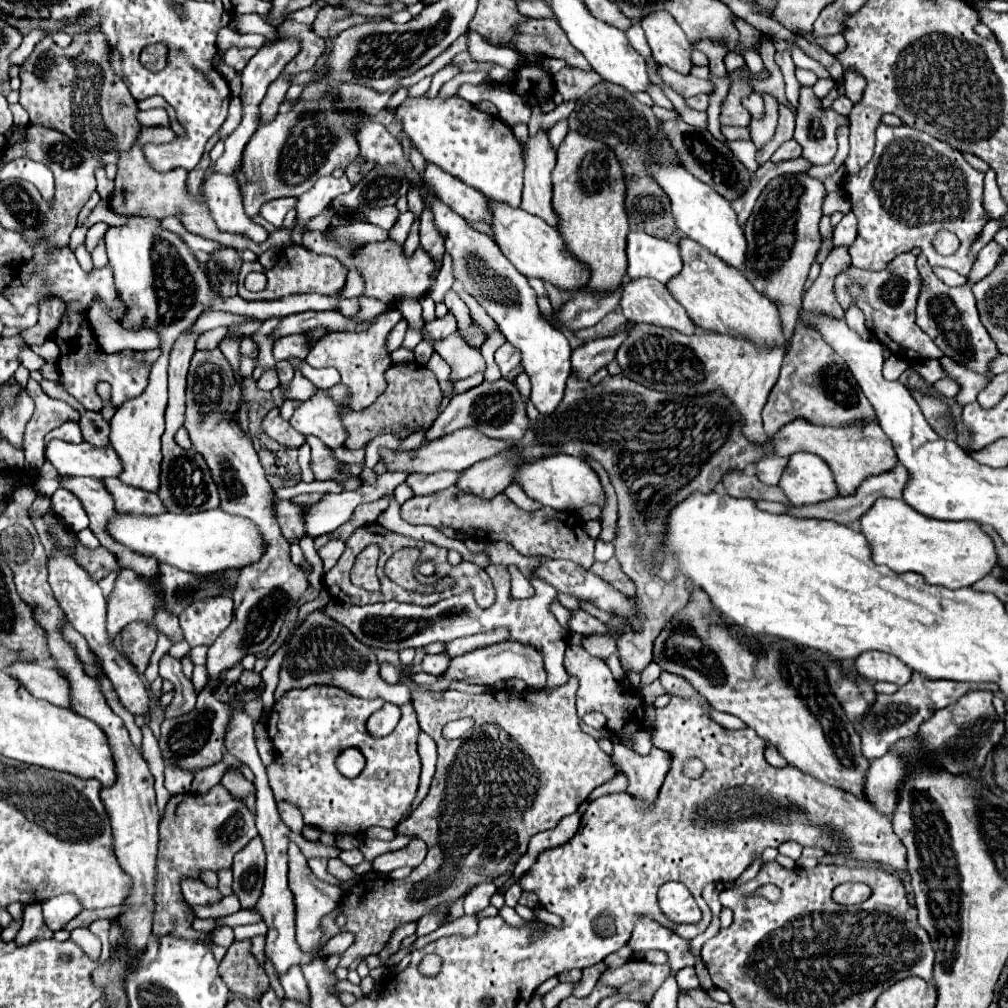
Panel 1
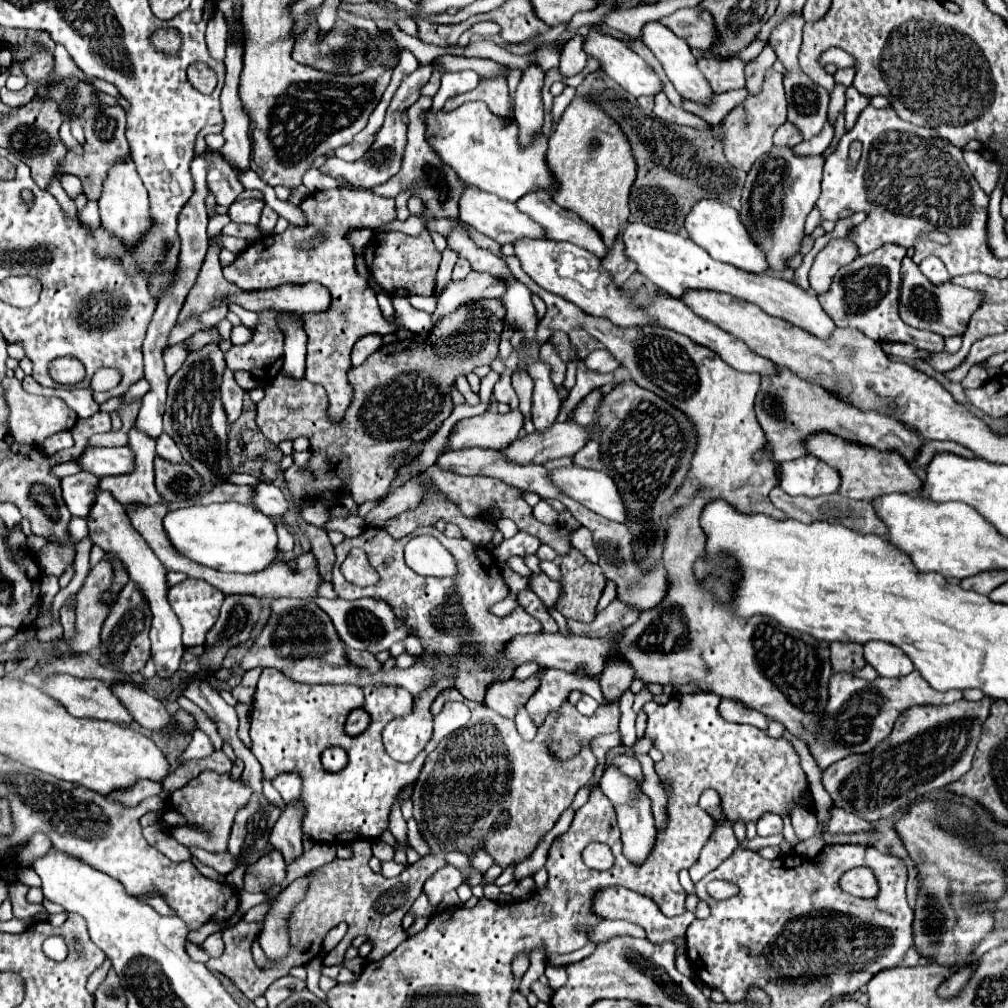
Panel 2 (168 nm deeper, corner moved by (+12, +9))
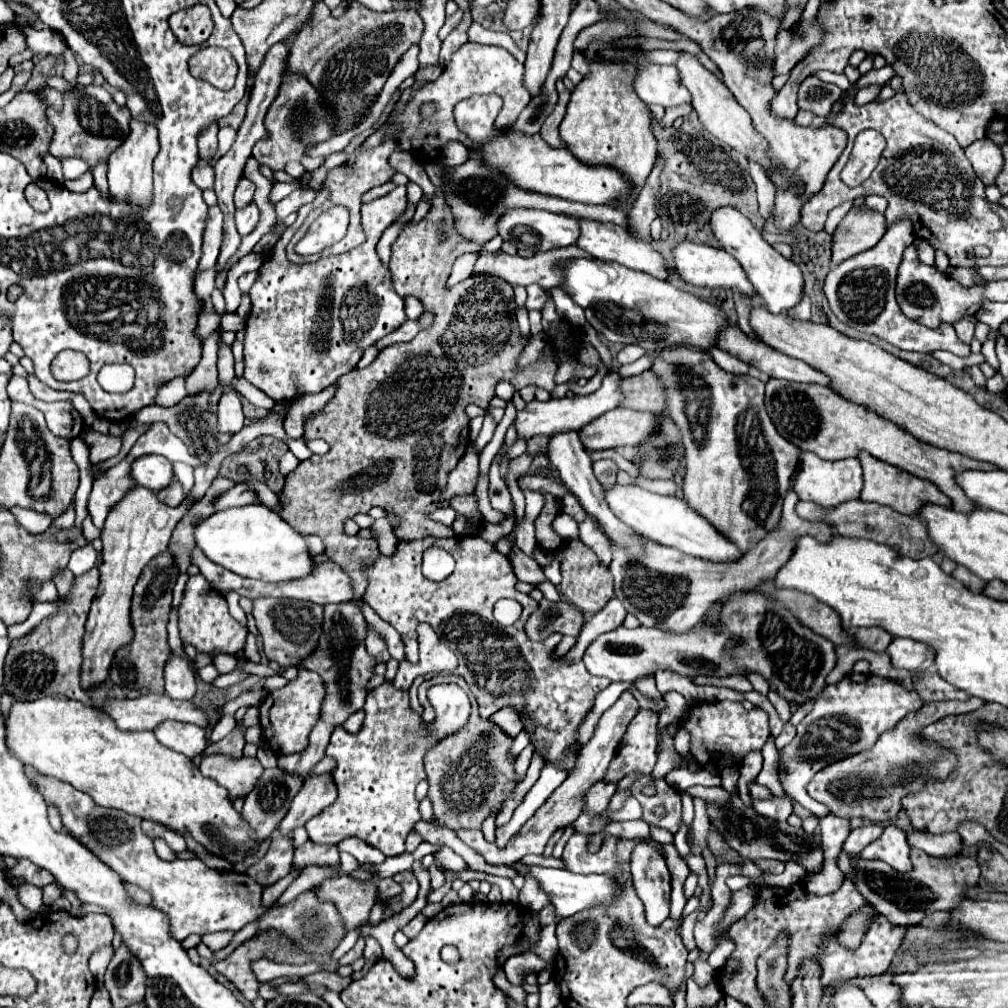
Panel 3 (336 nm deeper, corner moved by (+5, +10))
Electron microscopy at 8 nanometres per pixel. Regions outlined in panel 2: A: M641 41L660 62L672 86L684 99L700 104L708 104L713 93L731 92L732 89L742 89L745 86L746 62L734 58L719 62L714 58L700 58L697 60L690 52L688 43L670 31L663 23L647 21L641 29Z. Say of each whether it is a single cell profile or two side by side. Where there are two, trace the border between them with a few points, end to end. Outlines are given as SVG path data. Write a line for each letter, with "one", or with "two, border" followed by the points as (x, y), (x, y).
A: two, border (697, 60), (696, 68), (713, 92)

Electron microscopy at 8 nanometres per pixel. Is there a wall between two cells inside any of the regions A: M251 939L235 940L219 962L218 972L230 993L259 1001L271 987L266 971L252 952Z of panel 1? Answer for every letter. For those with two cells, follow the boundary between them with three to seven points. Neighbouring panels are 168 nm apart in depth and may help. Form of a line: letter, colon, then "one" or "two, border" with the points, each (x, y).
A: one

